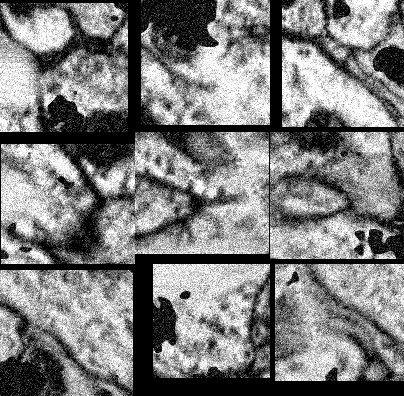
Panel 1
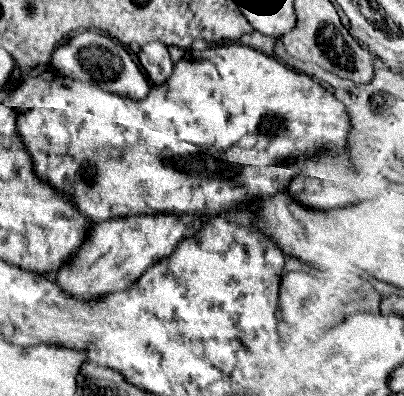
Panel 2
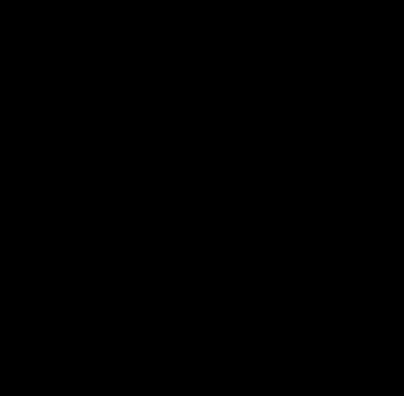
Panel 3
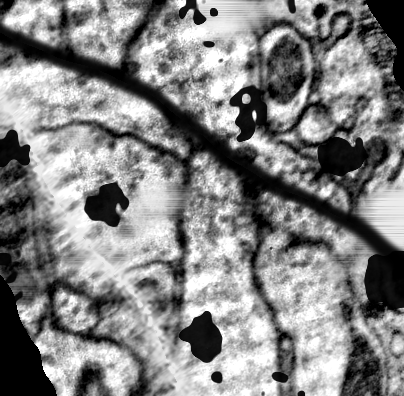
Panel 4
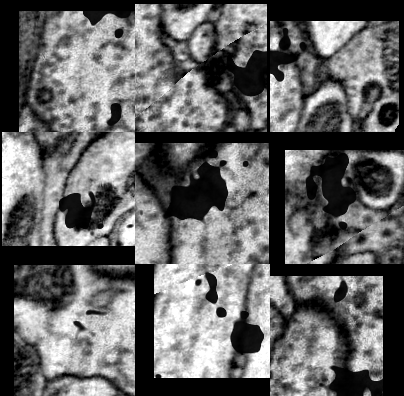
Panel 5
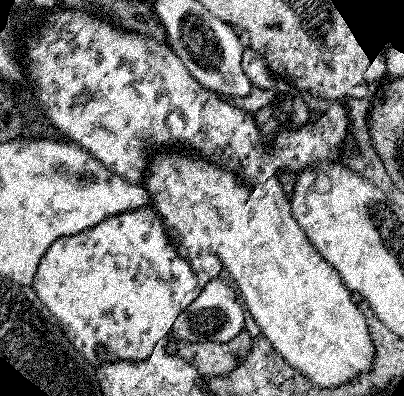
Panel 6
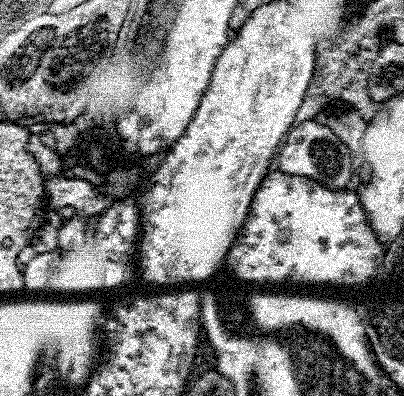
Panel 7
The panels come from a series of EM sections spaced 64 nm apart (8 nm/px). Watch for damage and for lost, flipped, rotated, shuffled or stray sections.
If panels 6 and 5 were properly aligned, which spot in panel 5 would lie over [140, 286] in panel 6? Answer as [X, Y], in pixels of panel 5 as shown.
[117, 87]

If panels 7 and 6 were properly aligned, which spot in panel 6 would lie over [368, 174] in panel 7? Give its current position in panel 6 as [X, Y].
[166, 351]

